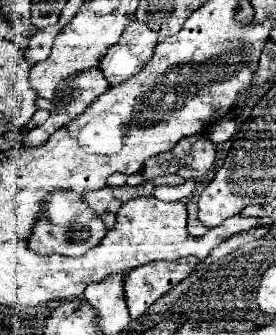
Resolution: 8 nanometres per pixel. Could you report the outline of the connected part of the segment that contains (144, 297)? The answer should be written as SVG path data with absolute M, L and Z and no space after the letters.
M181 259L181 261L159 261L135 267L125 275L125 299L131 311L131 319L141 317L151 303L165 295L173 285L183 281L199 263L199 259Z

